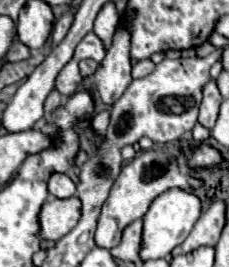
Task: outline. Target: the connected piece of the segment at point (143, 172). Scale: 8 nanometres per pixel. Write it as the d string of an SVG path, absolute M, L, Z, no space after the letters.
M148 150L148 152L142 152L140 156L136 156L130 164L126 164L122 168L118 180L114 182L114 186L110 190L108 200L102 206L102 212L100 212L100 218L98 218L98 224L96 224L96 236L94 236L96 246L98 248L106 248L106 250L118 246L124 228L128 224L132 224L134 220L142 218L148 212L152 200L156 196L160 196L162 192L166 192L170 188L194 190L200 184L202 184L200 180L180 172L176 156L170 154L168 150Z

